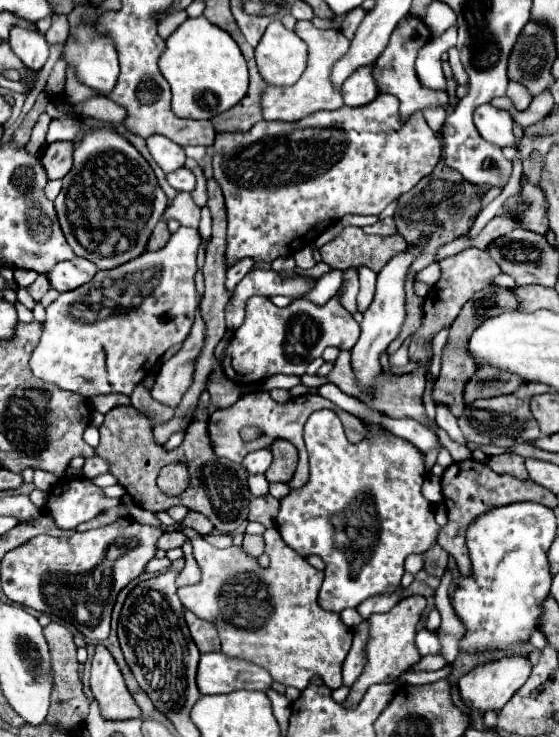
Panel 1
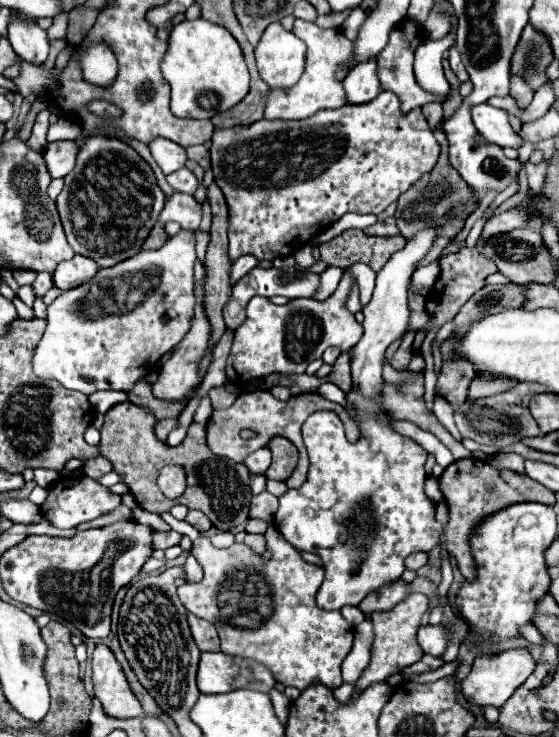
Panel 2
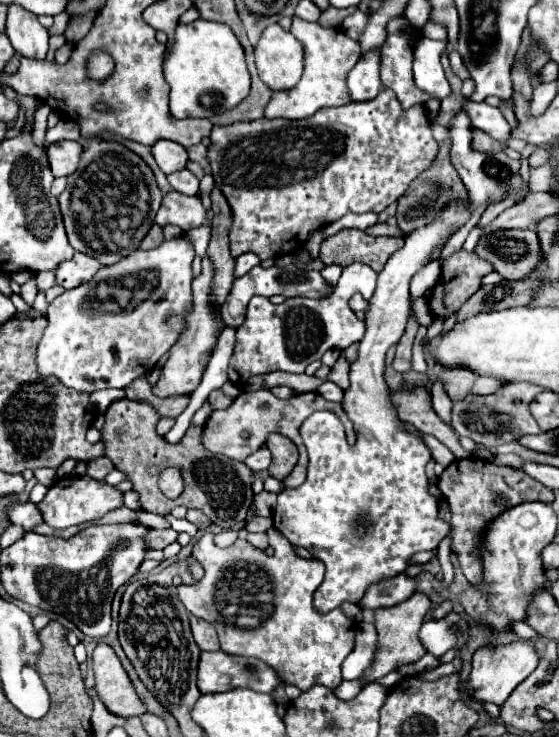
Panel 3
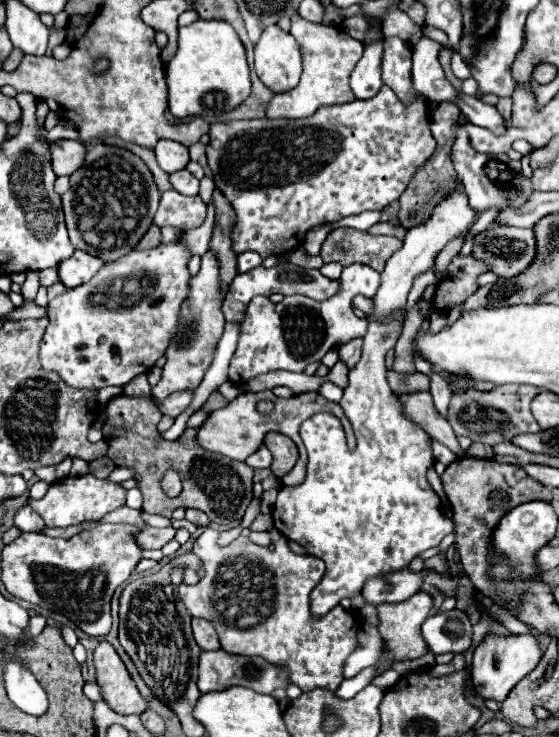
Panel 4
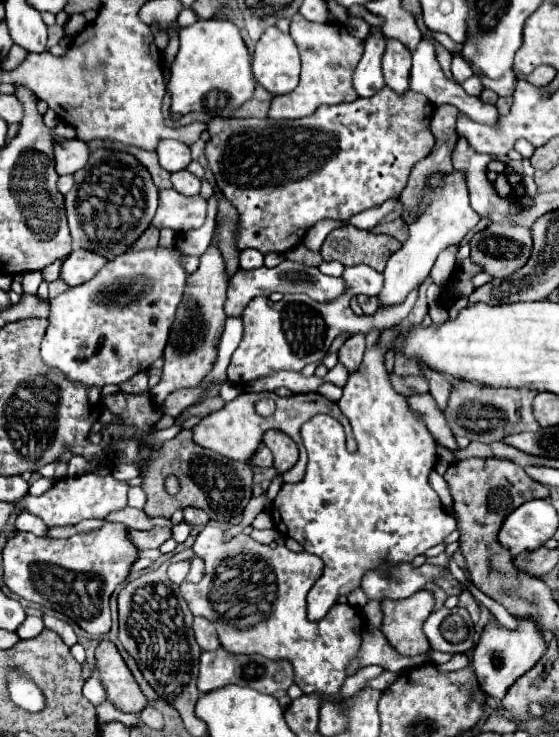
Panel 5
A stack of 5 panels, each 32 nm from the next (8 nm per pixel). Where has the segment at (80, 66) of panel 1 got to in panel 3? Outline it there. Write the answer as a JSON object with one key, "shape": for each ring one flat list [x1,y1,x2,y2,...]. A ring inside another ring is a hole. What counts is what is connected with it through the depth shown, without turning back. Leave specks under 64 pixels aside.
{"shape":[[94,52,88,60,88,76,94,80,104,80,112,74,112,58,106,52]]}

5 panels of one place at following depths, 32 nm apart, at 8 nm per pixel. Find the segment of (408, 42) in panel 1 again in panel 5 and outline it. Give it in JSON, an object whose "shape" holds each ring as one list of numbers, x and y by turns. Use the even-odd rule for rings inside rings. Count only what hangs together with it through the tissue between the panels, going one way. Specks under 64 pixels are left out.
{"shape":[[390,38,386,44,386,52,382,56,382,72,386,84,398,94,404,94,408,90,410,64,412,64,412,54,404,48,404,44]]}

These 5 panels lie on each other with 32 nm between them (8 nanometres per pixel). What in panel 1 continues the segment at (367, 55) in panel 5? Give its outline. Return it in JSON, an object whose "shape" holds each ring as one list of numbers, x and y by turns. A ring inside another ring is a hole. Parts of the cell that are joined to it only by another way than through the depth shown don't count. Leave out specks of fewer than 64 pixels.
{"shape":[[362,66,358,74,352,74,352,78,346,78,342,92,344,92,346,106,362,106,362,104,372,102,378,96,374,66]]}

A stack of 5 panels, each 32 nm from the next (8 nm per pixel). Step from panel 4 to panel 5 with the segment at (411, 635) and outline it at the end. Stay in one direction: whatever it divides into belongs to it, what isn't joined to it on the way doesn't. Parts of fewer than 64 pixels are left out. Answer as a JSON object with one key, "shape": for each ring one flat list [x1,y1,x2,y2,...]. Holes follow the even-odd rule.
{"shape":[[420,590,400,602,382,602,384,622,382,632,388,642,406,656,428,652,428,640,424,638,424,622,434,610,434,594]]}

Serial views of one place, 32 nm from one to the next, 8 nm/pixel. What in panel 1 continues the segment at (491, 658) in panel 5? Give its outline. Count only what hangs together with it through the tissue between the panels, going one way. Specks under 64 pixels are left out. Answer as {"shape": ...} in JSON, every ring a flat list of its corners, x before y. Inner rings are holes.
{"shape":[[510,654,500,660,478,664,478,666,474,666,474,670,470,670,458,682,460,696,466,704,470,702,472,708,478,708,482,712,484,710,500,710,512,698,512,694,528,680,530,672,532,672,532,664,530,664,530,658,524,654]]}

